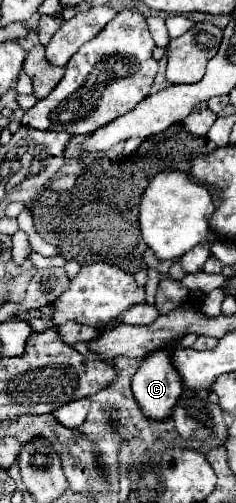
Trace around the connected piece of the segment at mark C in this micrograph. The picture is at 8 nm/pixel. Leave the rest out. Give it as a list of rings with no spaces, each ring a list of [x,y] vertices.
[[[178,345],[162,347],[160,351],[146,355],[132,377],[132,393],[142,409],[152,419],[166,419],[172,413],[178,397],[182,395],[182,379],[172,365],[172,351]]]

